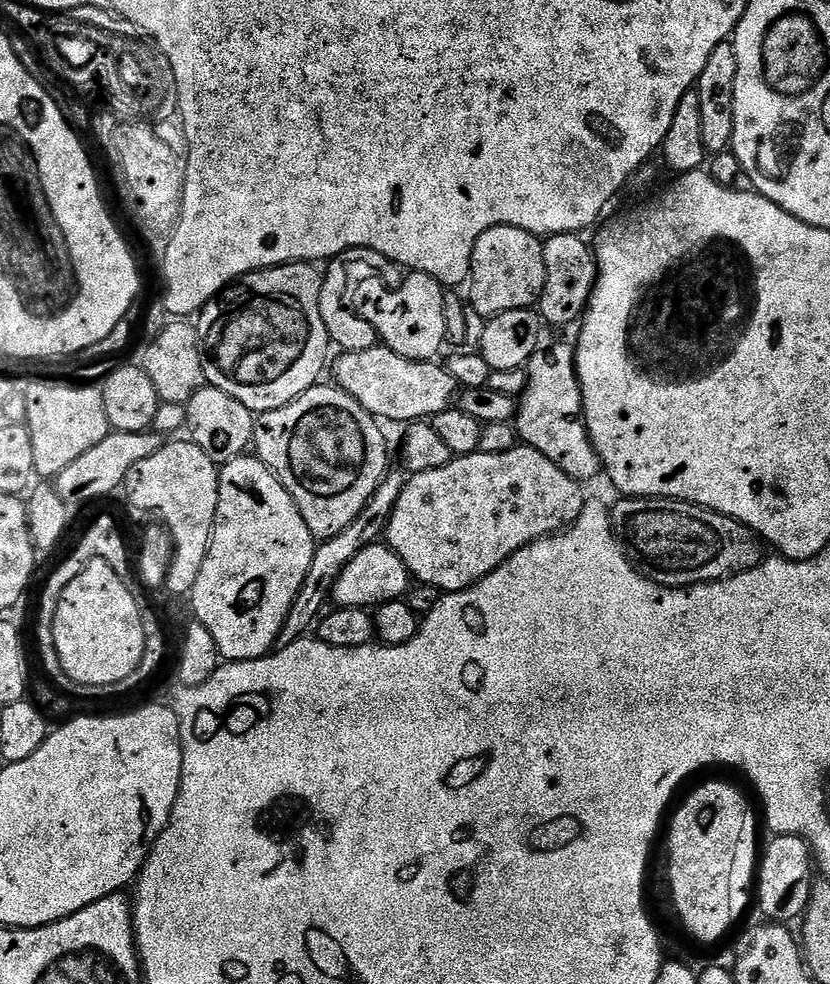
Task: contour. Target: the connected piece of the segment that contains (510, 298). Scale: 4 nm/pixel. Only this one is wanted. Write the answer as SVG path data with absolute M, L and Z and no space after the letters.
M494 226L478 238L472 255L472 301L470 307L485 318L506 310L532 308L539 305L546 286L546 258L544 240L514 226Z

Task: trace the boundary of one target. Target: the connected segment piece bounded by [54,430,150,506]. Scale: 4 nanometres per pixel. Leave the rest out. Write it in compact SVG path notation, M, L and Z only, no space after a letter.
M109 431L108 436L102 438L102 442L98 442L98 446L86 450L82 458L70 462L66 470L55 476L54 487L62 502L69 506L88 504L91 500L100 500L103 496L110 495L119 484L121 487L127 481L130 470L138 466L142 458L148 456L150 451L148 438L150 438L148 432Z

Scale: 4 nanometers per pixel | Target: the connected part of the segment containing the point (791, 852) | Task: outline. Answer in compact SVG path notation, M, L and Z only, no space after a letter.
M773 835L768 845L763 845L758 860L758 879L755 895L760 895L760 912L768 922L799 921L807 910L814 881L814 857L811 848L801 836Z

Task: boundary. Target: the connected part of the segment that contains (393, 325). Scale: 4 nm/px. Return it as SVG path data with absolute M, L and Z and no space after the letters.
M409 271L396 291L381 301L372 317L371 327L376 330L383 347L394 350L402 358L435 361L440 347L448 340L446 318L442 318L445 295L445 285L439 284L433 276Z

